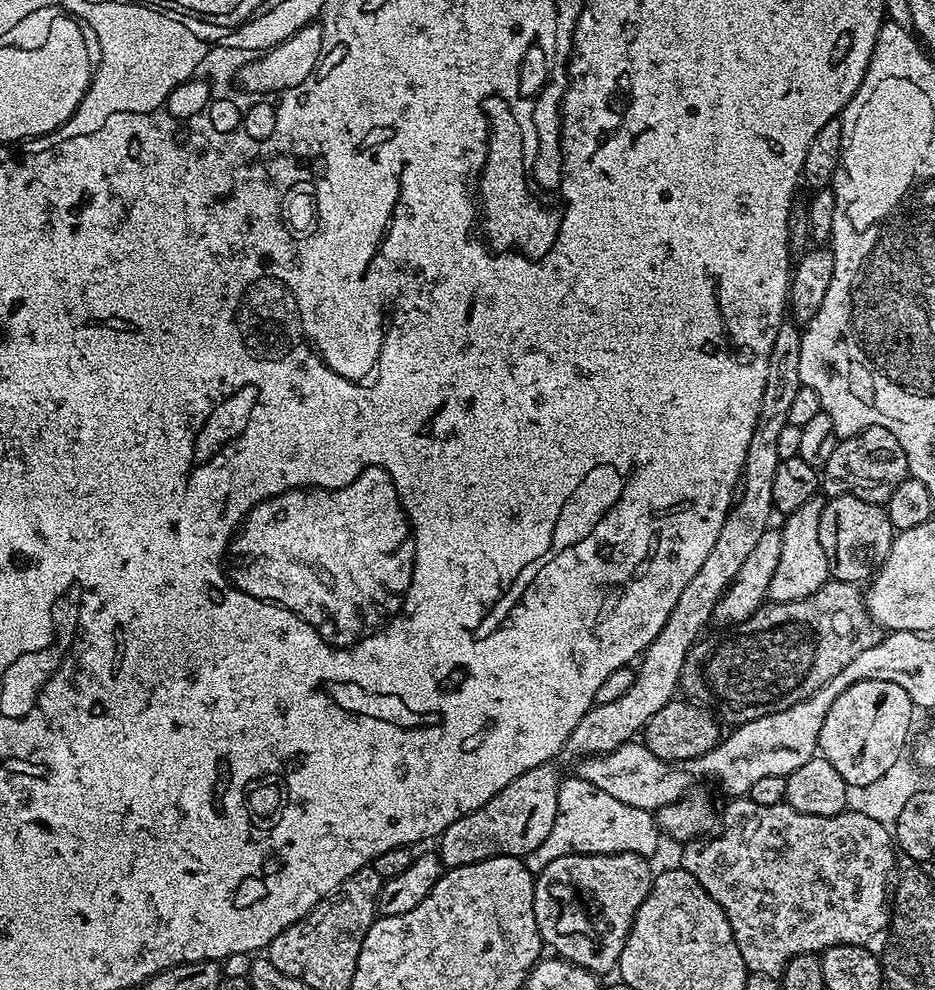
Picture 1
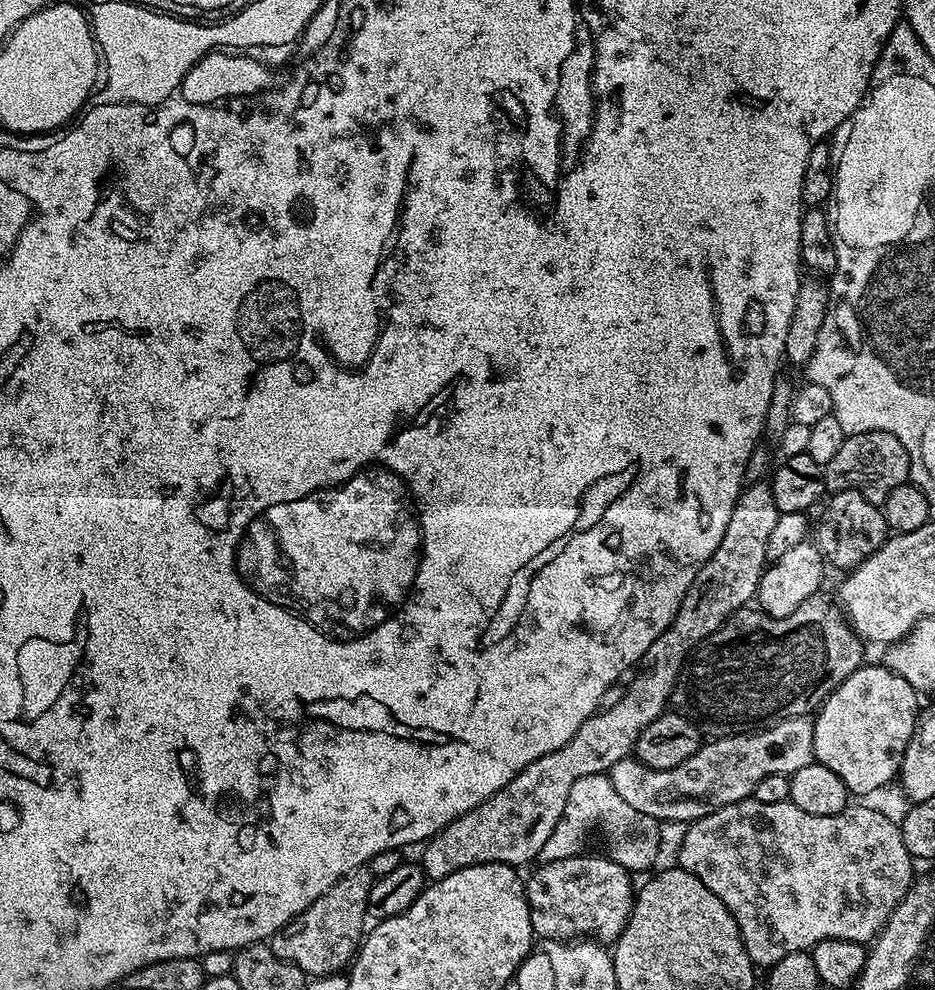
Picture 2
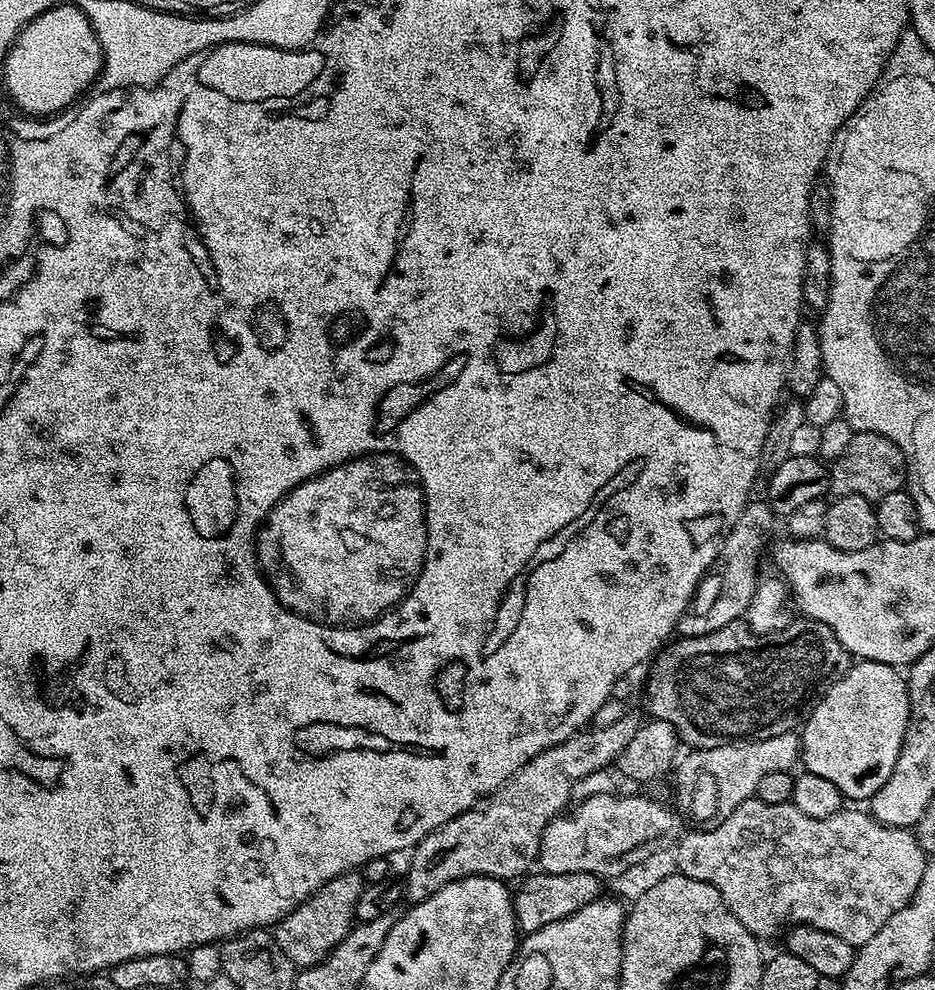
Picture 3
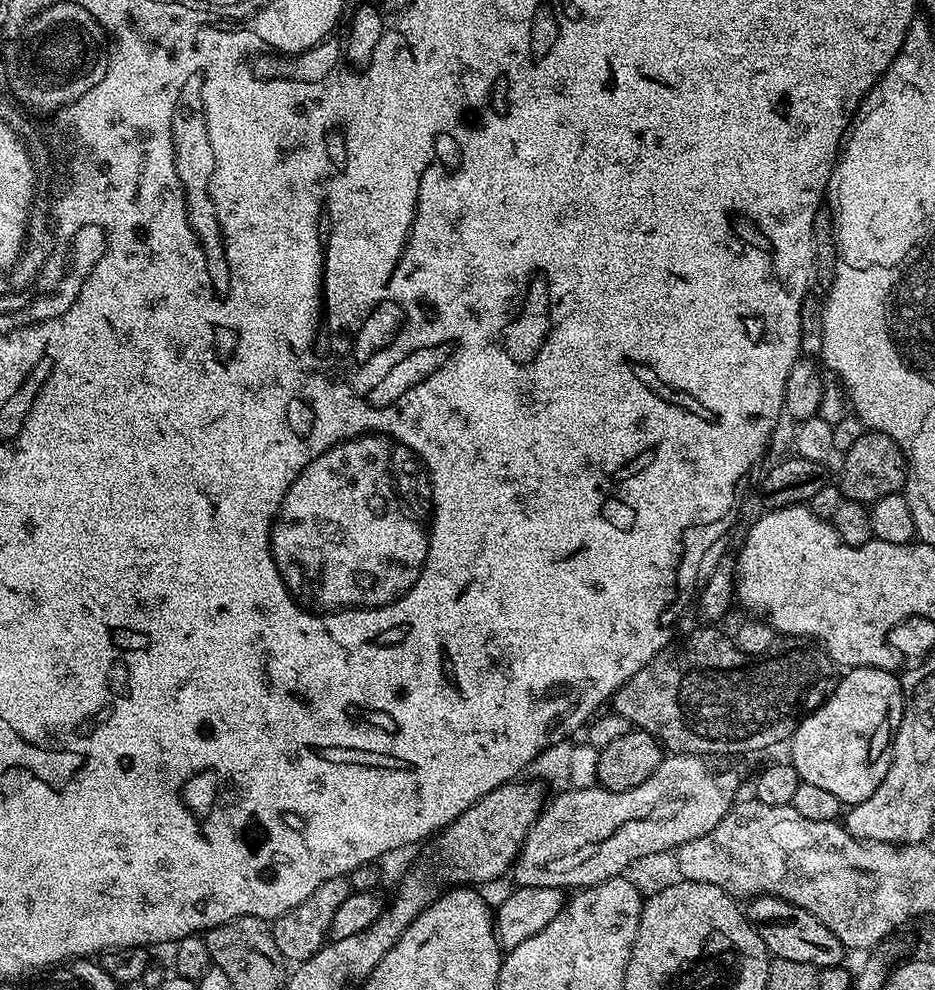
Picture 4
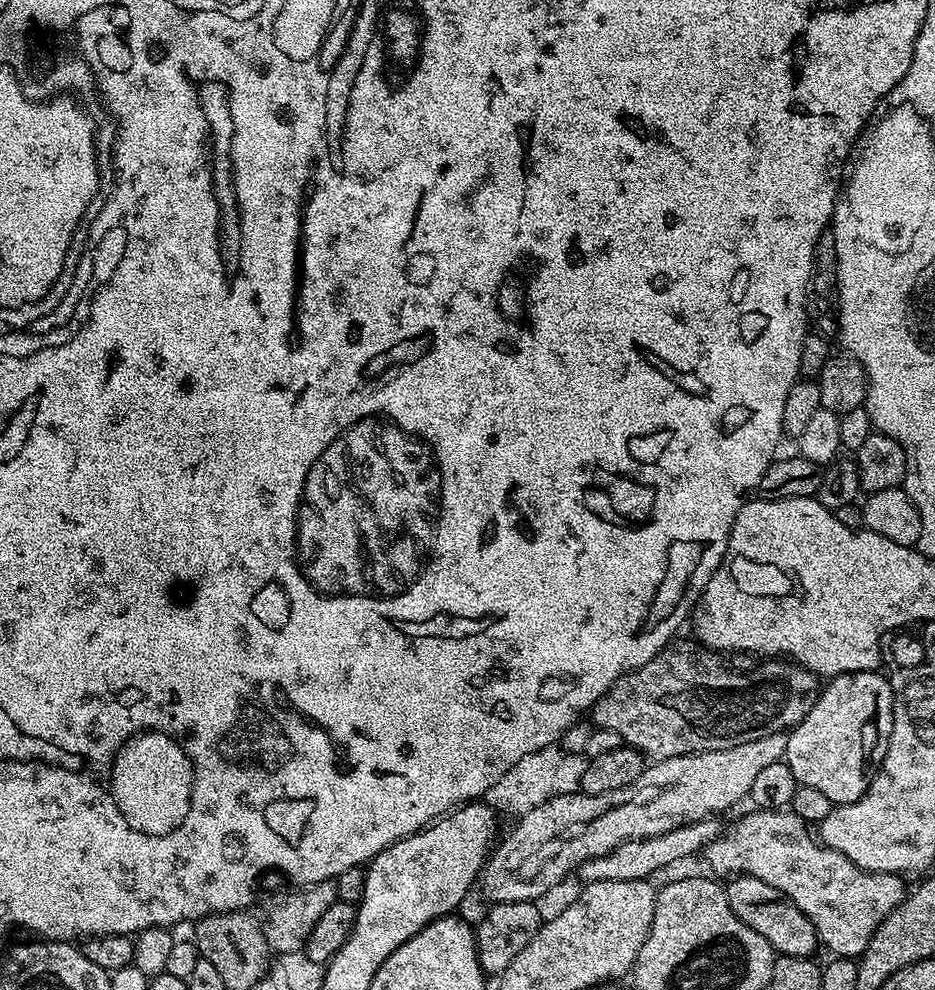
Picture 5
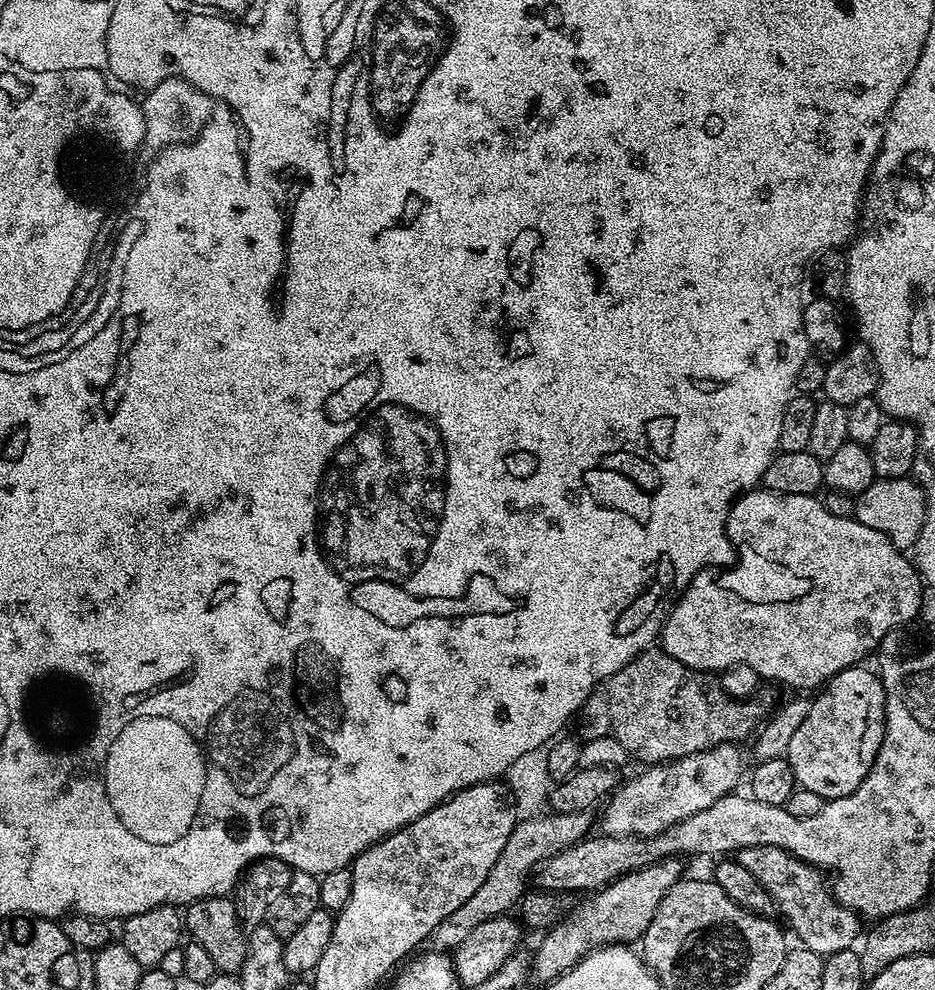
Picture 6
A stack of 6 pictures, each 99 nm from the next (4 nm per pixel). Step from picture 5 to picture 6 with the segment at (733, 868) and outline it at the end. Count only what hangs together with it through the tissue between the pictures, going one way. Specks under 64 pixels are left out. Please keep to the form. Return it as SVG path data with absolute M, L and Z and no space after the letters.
M750 846L741 848L738 859L750 874L772 896L772 903L788 919L787 927L796 931L801 945L815 948L821 956L834 954L837 950L846 950L861 939L861 917L840 904L832 895L829 885L824 884L821 869L807 864L806 861L792 856L778 846Z

